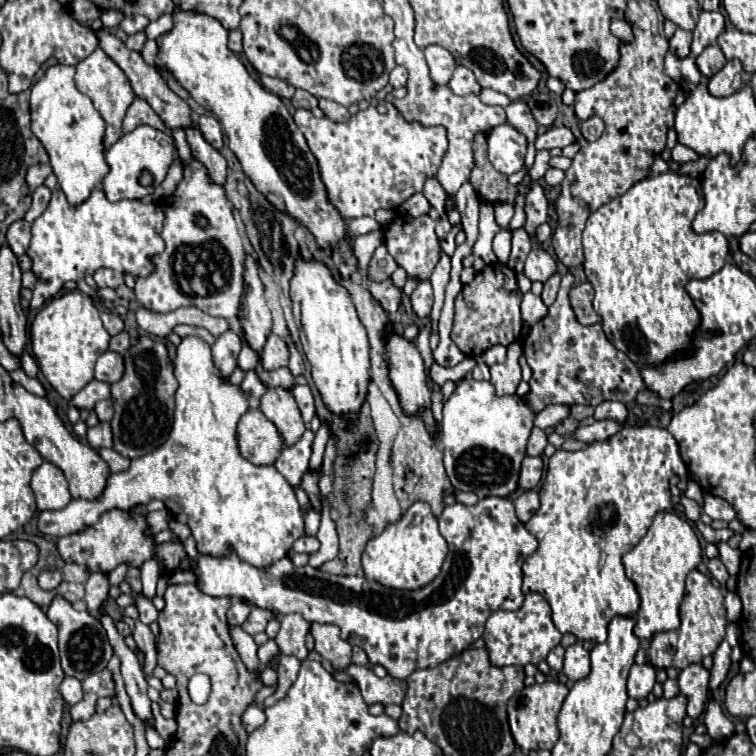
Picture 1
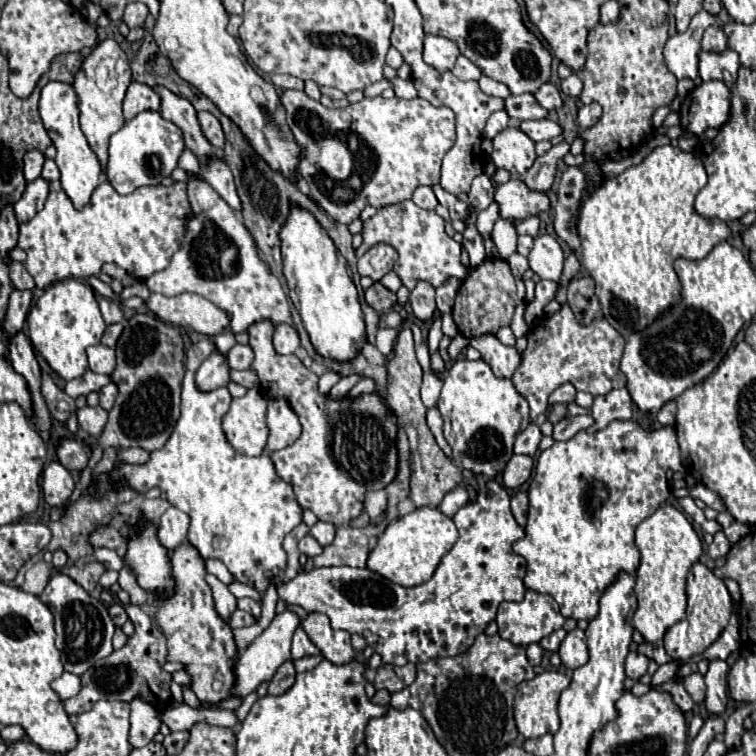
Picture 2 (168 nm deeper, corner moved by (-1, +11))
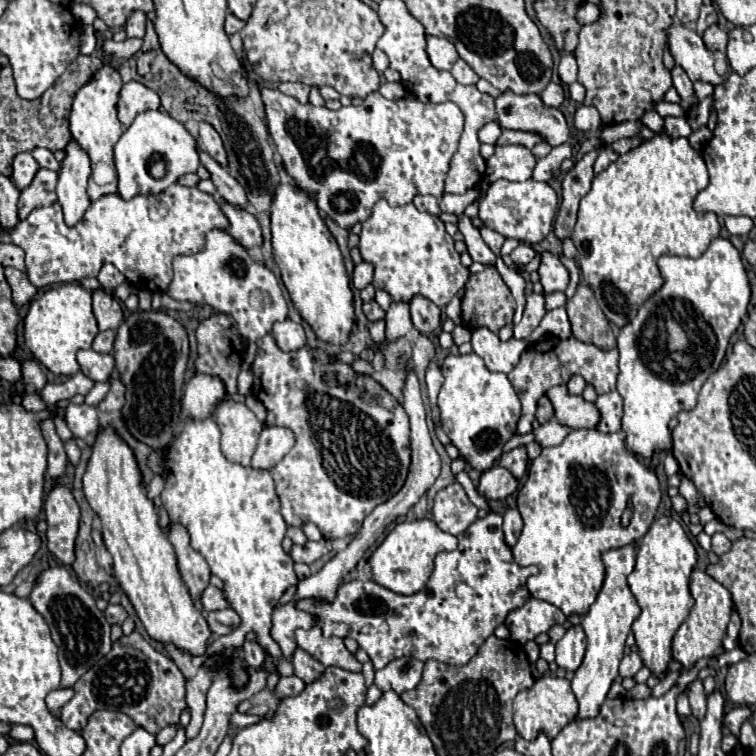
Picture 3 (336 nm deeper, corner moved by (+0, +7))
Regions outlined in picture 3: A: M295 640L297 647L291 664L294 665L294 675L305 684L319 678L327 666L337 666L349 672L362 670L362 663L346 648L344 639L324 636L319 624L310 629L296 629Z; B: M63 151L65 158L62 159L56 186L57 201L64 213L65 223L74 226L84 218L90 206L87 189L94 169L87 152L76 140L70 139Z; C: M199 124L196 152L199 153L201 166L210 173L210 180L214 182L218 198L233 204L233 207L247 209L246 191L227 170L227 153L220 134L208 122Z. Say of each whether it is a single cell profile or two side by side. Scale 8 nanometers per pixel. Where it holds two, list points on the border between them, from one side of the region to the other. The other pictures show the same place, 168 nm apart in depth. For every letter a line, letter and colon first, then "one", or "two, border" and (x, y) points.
A: two, border (297, 647), (303, 648), (325, 666)
B: one
C: two, border (198, 143), (214, 159), (226, 167)

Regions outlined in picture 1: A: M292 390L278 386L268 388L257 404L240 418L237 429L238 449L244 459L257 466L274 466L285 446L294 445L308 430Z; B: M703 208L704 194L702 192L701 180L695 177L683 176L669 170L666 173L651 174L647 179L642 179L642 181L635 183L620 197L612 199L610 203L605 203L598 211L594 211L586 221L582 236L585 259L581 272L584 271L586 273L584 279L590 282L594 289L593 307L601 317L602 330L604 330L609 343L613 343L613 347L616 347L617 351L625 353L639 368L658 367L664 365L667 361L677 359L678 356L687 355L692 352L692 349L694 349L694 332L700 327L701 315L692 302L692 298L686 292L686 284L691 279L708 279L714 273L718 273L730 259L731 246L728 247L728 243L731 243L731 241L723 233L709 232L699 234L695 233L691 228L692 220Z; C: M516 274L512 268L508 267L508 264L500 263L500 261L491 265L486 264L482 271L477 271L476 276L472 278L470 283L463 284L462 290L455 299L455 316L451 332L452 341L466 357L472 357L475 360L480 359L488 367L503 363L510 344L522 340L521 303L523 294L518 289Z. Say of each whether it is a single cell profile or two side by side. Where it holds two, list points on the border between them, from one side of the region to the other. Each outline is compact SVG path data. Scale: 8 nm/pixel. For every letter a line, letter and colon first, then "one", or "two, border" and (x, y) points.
A: two, border (257, 403), (259, 410), (282, 436), (285, 445)
B: one
C: two, border (507, 347), (503, 344), (493, 344), (479, 356), (480, 358)

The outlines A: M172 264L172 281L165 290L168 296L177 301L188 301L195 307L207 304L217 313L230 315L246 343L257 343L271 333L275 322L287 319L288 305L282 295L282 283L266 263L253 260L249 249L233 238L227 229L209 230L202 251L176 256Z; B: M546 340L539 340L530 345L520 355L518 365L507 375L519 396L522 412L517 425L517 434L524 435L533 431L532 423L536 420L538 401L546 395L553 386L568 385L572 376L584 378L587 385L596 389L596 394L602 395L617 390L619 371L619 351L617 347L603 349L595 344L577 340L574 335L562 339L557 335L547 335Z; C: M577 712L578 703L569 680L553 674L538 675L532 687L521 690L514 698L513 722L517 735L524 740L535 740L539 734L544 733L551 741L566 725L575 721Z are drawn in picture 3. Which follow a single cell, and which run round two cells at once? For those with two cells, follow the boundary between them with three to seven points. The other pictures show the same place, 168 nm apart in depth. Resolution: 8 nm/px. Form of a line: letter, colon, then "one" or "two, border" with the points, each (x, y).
A: one
B: one
C: one

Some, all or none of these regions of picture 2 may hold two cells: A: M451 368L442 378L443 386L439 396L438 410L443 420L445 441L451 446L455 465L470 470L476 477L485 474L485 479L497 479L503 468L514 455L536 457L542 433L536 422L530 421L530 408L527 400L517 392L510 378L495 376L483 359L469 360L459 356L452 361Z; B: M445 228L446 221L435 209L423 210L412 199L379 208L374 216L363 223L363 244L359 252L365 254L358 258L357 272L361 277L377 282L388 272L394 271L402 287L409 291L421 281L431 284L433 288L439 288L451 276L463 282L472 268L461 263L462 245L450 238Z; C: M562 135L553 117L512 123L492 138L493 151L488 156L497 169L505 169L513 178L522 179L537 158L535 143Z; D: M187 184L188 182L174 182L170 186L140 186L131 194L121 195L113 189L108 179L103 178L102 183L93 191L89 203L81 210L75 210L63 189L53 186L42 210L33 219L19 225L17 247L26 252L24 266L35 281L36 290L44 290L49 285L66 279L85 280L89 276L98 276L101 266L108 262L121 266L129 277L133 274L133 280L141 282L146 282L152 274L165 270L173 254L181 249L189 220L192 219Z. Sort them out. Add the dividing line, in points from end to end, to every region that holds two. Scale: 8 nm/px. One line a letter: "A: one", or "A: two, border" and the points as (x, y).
A: two, border (530, 421), (516, 435), (513, 441), (512, 452), (514, 454)
B: two, border (365, 252), (377, 243), (387, 243), (397, 253), (397, 259), (392, 265), (393, 270)
C: two, border (514, 124), (524, 133), (534, 143)
D: one

